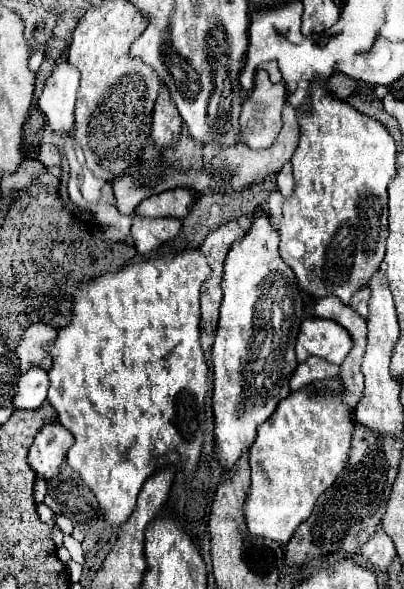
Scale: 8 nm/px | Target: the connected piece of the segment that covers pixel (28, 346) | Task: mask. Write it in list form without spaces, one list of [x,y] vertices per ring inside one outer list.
[[[32,324],[30,328],[26,328],[16,348],[16,356],[20,360],[20,366],[18,366],[20,374],[24,374],[34,366],[44,370],[52,366],[50,356],[44,352],[44,344],[52,342],[54,338],[56,338],[56,328],[52,328],[50,324]]]

